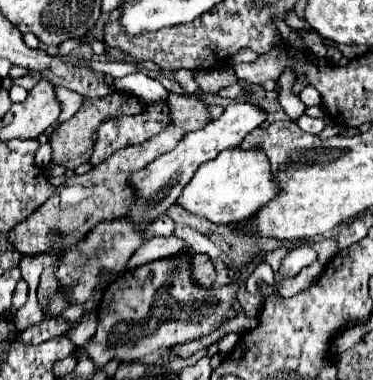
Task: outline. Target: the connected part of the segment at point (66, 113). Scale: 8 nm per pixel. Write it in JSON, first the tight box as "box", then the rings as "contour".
{"box":[55,87,83,123],"contour":[[[55,87],[55,93],[57,93],[57,101],[61,103],[61,115],[59,115],[57,123],[63,123],[77,113],[83,97],[75,95],[71,89],[63,89],[63,87]]]}

